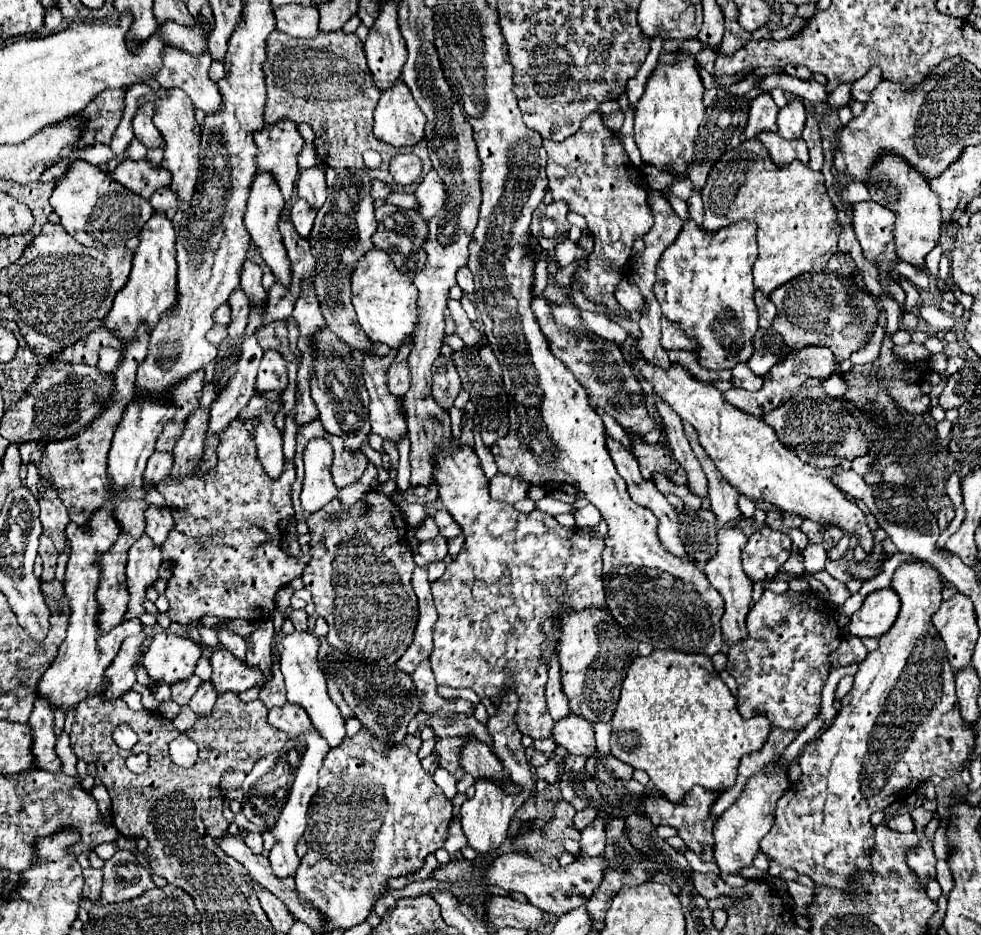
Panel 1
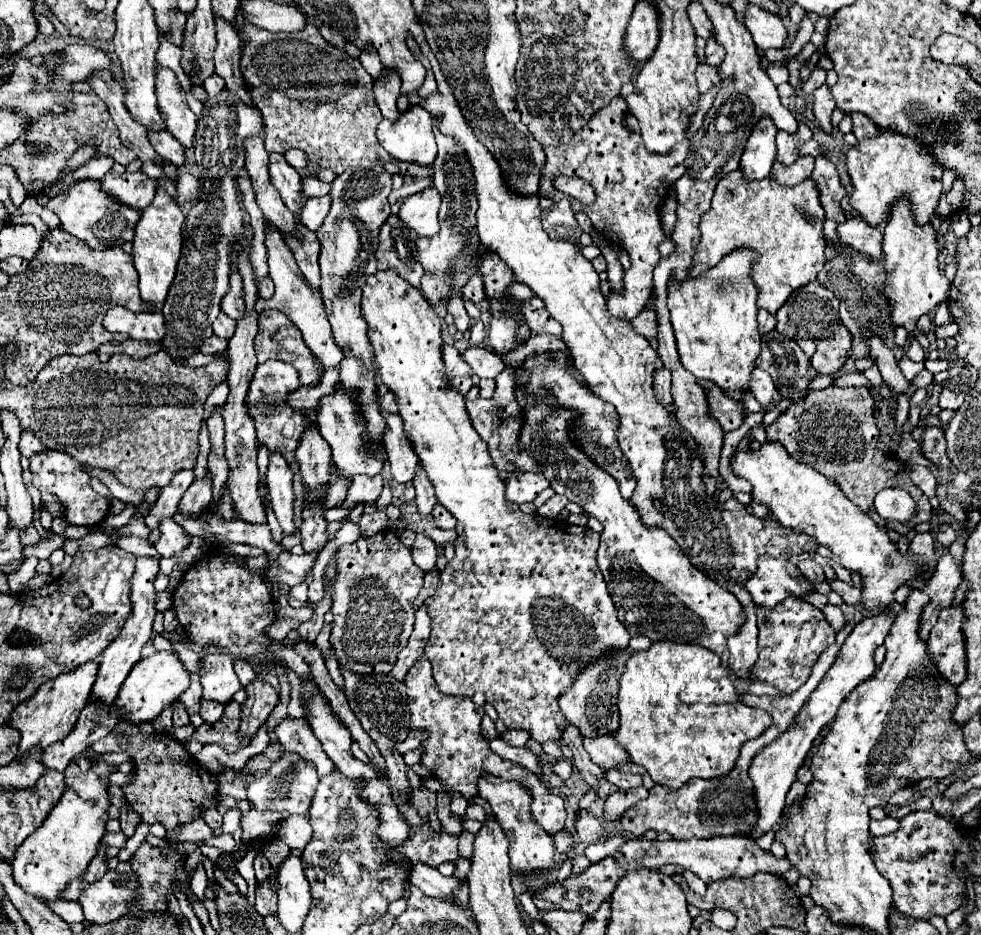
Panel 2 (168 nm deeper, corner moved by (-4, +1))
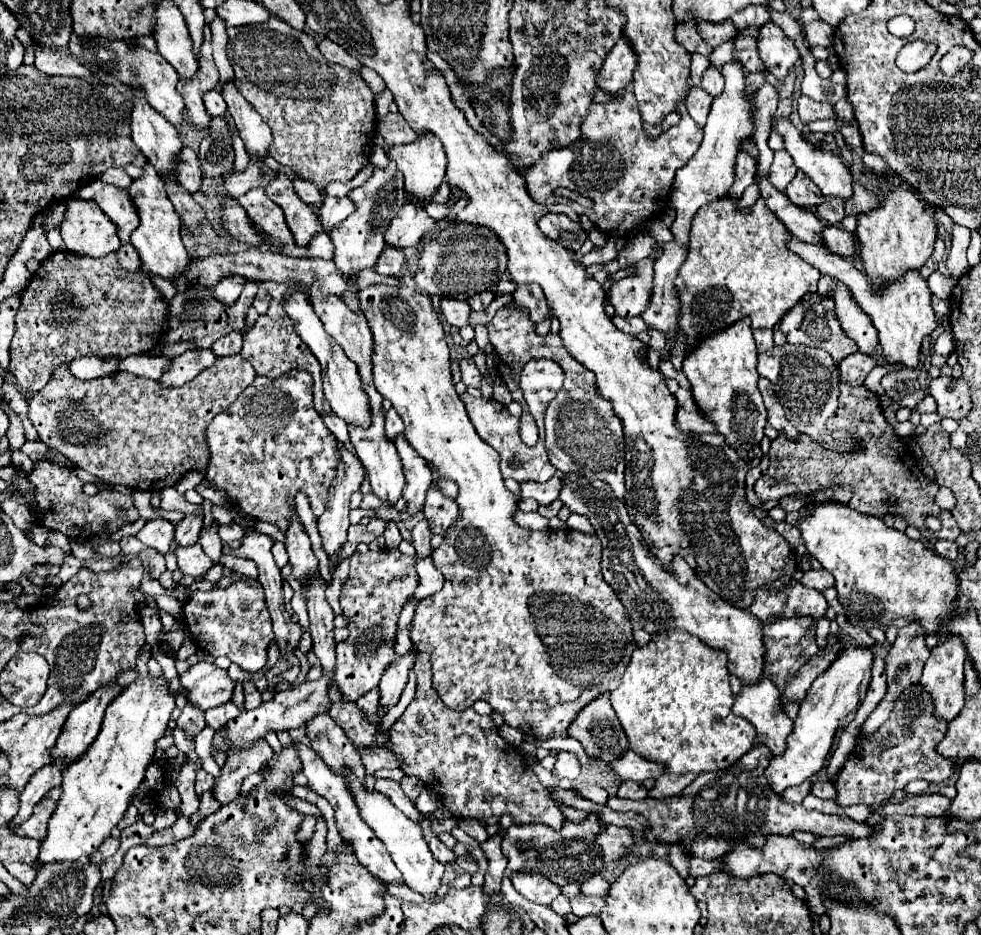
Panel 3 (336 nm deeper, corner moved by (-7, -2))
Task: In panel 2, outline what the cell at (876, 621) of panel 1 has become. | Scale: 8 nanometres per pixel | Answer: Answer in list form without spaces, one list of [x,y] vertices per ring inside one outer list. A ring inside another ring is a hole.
[[[878,612],[876,616],[868,616],[860,624],[856,624],[854,630],[850,632],[850,636],[846,638],[846,642],[842,644],[832,668],[826,672],[826,676],[822,678],[818,688],[804,702],[804,706],[796,714],[794,722],[772,744],[768,744],[766,748],[762,748],[756,754],[756,758],[754,758],[752,766],[750,766],[750,776],[752,776],[754,786],[756,786],[756,800],[758,800],[756,804],[758,804],[760,818],[758,818],[758,824],[756,824],[756,828],[754,828],[754,832],[750,836],[760,838],[764,832],[768,832],[772,828],[772,824],[778,822],[778,818],[782,814],[782,808],[784,808],[786,794],[788,794],[792,782],[796,780],[798,768],[804,764],[816,736],[820,734],[820,730],[828,722],[834,720],[834,716],[838,712],[838,706],[846,700],[846,696],[860,682],[868,680],[874,674],[876,666],[874,666],[872,654],[880,644],[884,644],[884,638],[886,638],[892,622],[894,620],[892,620],[892,616],[888,612]]]

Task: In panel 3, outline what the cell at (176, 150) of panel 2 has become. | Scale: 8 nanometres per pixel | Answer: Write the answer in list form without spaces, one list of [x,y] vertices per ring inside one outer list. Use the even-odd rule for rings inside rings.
[[[183,147],[183,151],[179,153],[179,171],[177,171],[177,179],[179,183],[193,195],[195,191],[201,189],[201,167],[199,167],[199,159],[197,153],[189,147]]]

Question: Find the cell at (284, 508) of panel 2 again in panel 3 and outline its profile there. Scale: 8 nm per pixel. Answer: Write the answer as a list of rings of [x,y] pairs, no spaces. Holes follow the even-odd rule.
[[[297,513],[295,519],[291,519],[291,527],[285,531],[285,547],[289,553],[289,563],[293,565],[293,577],[297,581],[305,581],[307,575],[315,573],[319,561],[313,555],[309,535]]]

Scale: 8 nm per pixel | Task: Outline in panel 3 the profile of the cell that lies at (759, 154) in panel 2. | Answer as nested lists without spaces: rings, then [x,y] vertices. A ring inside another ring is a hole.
[[[741,151],[735,163],[735,183],[727,191],[727,195],[739,199],[743,191],[755,183],[755,177],[757,177],[757,161],[751,155],[747,155],[747,151]]]

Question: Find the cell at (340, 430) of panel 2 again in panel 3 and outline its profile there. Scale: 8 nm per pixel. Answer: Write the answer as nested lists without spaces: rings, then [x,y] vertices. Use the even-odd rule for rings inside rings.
[[[337,443],[337,451],[341,453],[337,475],[331,483],[331,491],[327,495],[327,509],[319,517],[319,533],[323,539],[323,549],[325,553],[339,561],[335,557],[337,549],[345,543],[347,539],[347,529],[349,529],[349,513],[351,513],[351,495],[359,491],[365,471],[359,459],[349,453],[341,443]]]

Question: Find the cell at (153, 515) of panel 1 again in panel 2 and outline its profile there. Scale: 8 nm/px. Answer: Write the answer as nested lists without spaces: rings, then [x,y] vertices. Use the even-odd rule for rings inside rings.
[[[166,520],[164,526],[158,526],[158,528],[160,528],[162,536],[154,544],[154,548],[158,550],[158,554],[162,558],[172,558],[190,546],[192,536],[182,526],[178,526],[174,520]]]

